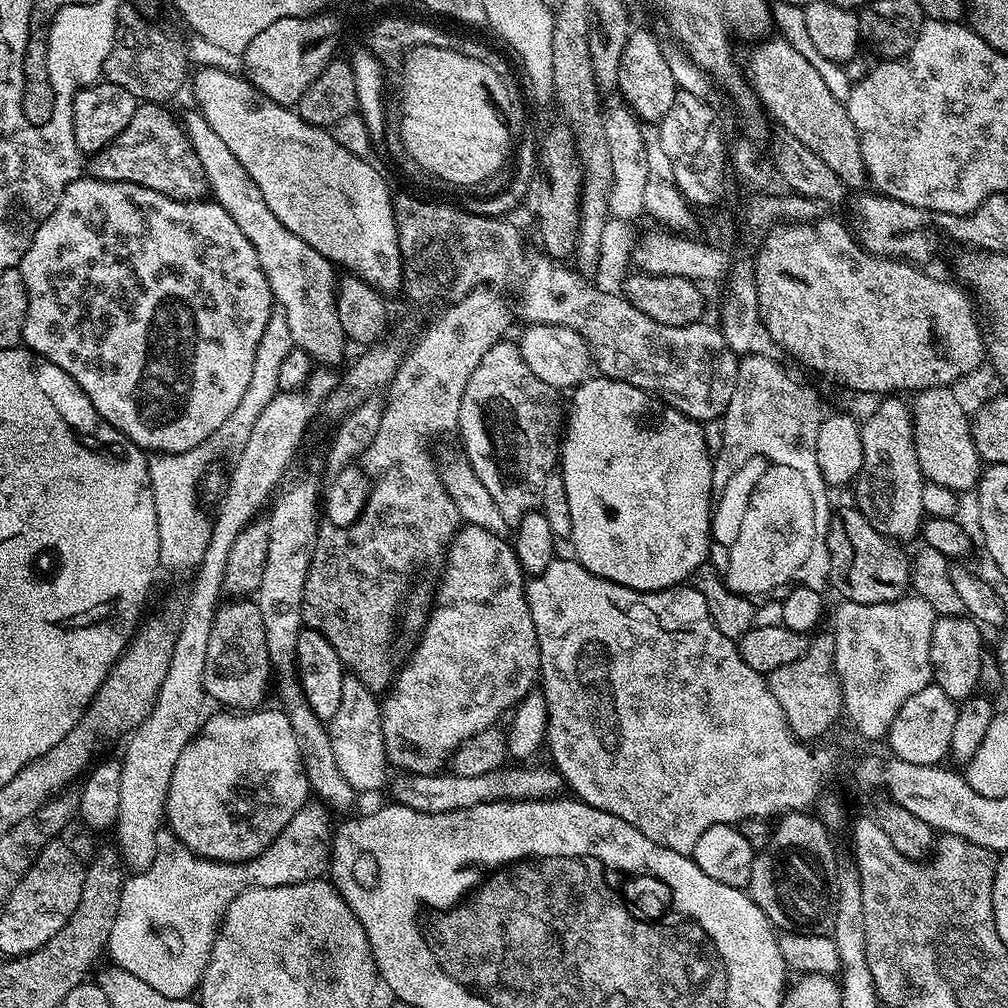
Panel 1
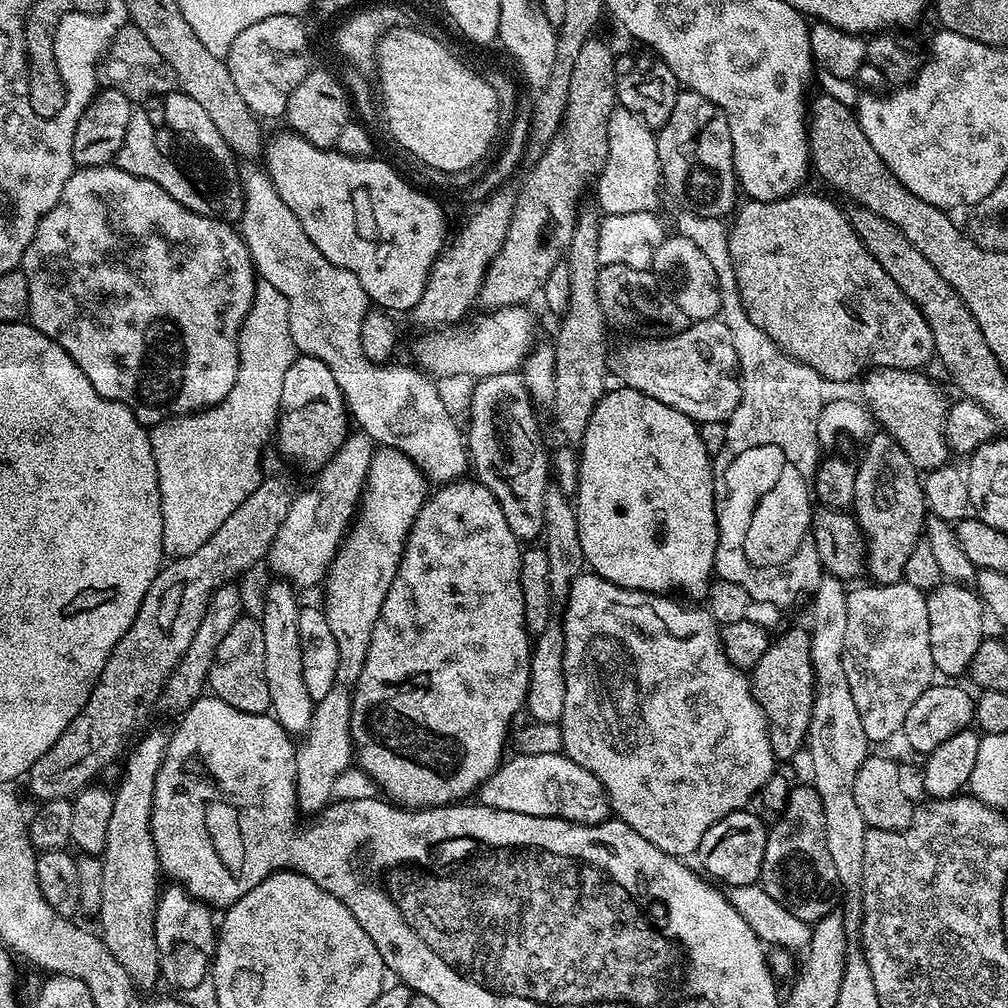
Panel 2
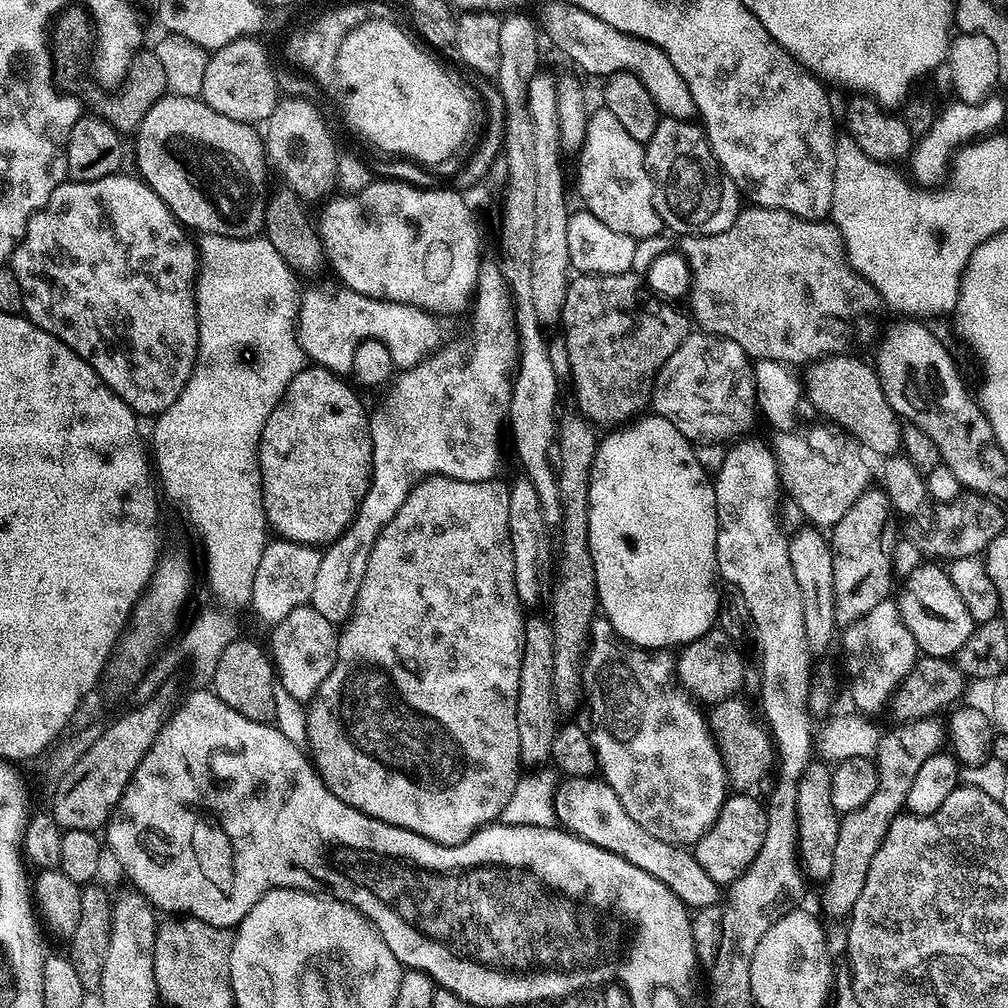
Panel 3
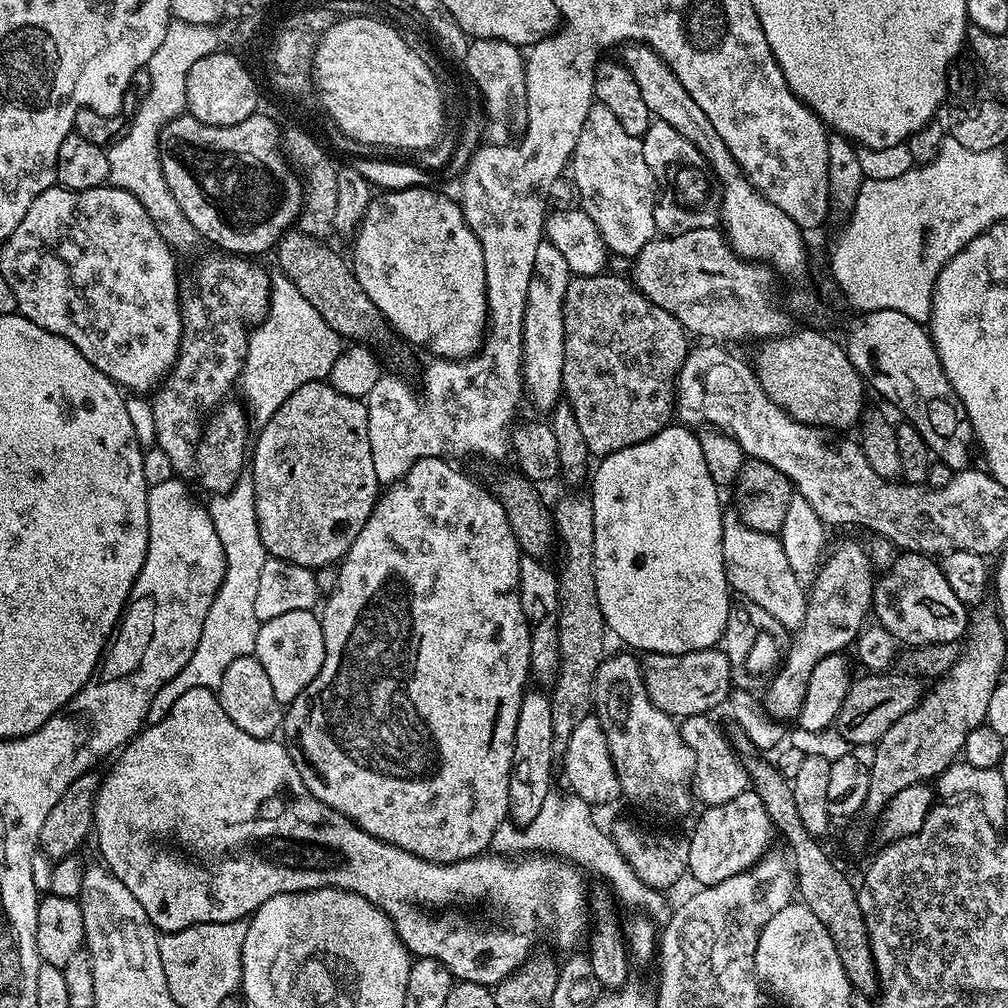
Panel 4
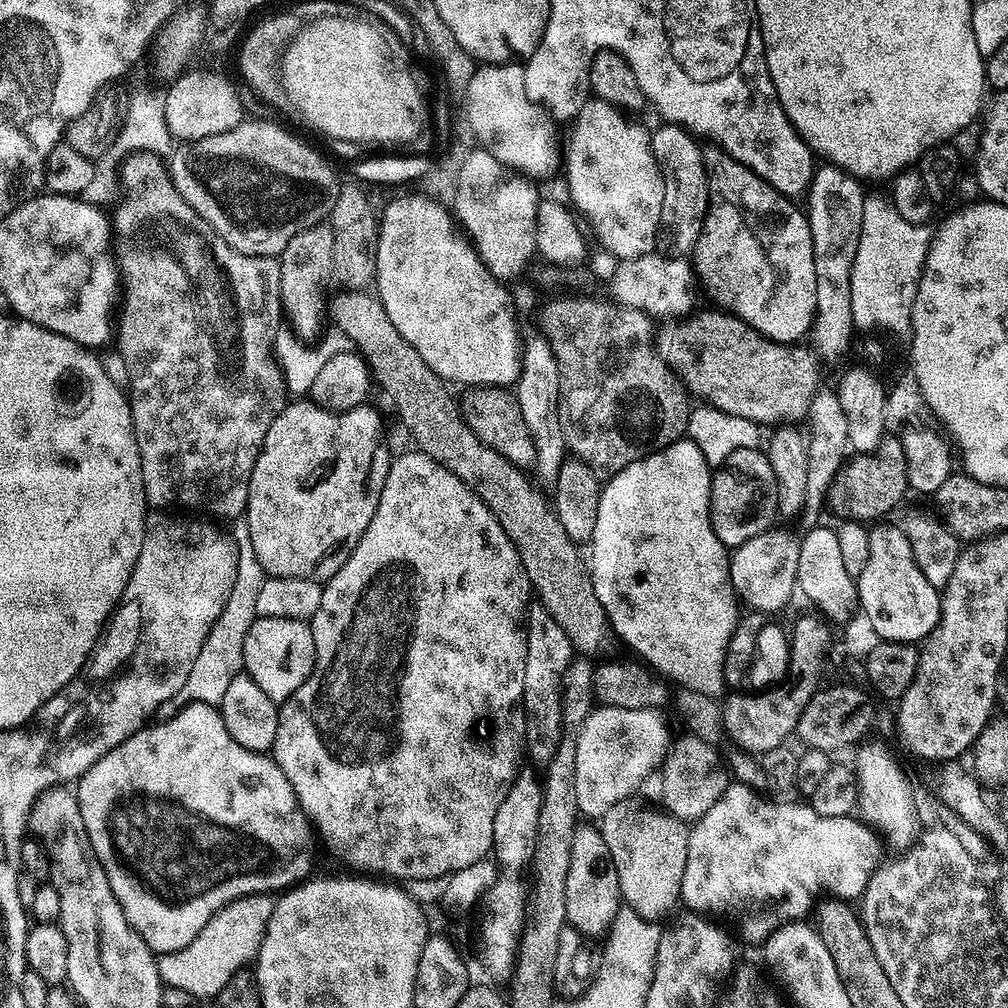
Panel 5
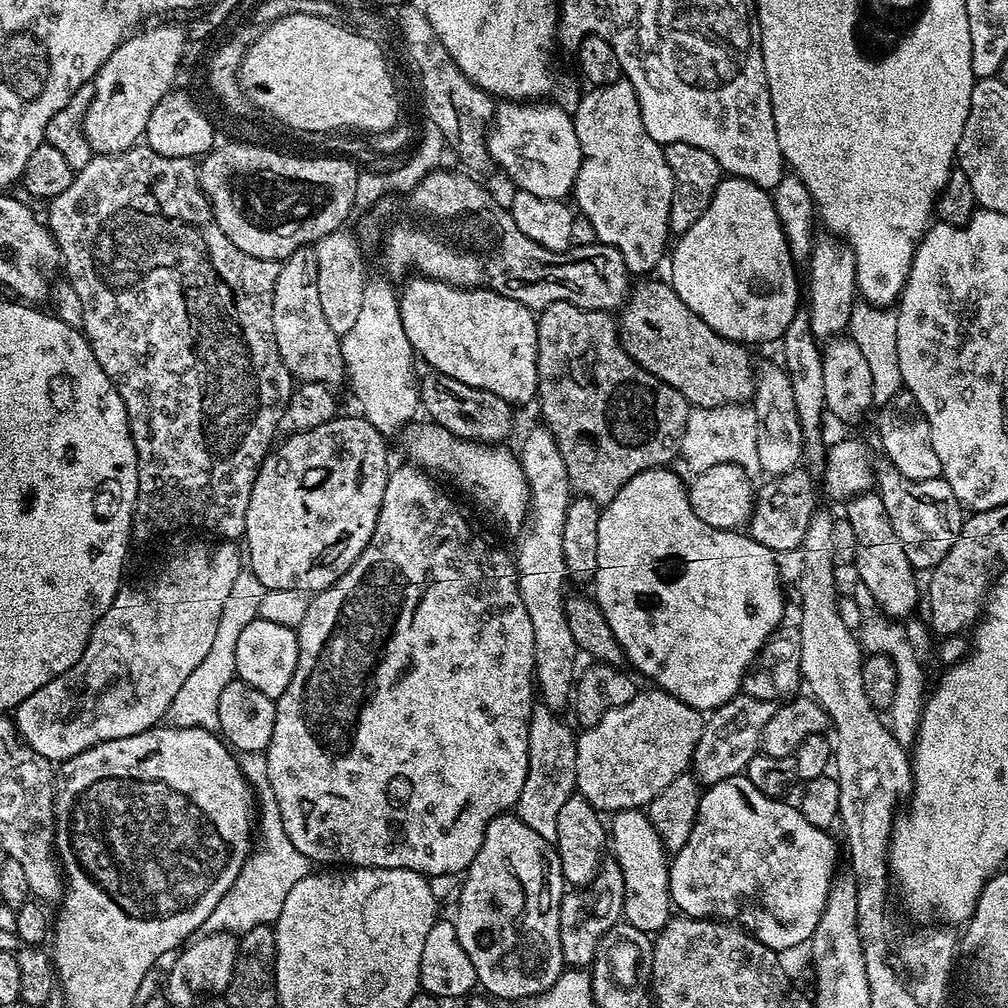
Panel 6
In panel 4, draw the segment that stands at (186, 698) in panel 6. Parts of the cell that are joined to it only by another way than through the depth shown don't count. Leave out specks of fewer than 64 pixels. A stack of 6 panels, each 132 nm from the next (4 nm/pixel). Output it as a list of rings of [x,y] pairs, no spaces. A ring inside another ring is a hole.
[[[241,478],[236,481],[231,492],[213,495],[211,500],[212,504],[209,503],[207,509],[222,542],[226,574],[222,578],[222,586],[218,586],[218,594],[214,594],[210,610],[206,610],[206,622],[202,622],[202,638],[198,638],[198,646],[195,647],[194,654],[190,654],[190,662],[186,662],[186,666],[182,666],[182,670],[174,674],[174,678],[170,678],[170,682],[166,682],[158,694],[154,694],[154,702],[150,702],[148,711],[148,724],[162,722],[162,718],[170,714],[174,702],[178,702],[186,690],[219,688],[226,666],[230,666],[234,658],[251,656],[256,651],[256,635],[261,620],[254,614],[254,594],[257,593],[259,574],[269,554],[264,549],[258,530],[254,486],[251,479]]]

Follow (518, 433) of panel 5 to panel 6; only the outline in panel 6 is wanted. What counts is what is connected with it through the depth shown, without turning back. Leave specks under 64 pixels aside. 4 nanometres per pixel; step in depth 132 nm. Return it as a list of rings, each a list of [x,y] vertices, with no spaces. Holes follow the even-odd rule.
[[[429,371],[427,375],[419,377],[418,387],[420,407],[425,413],[428,411],[429,421],[440,424],[446,430],[450,430],[450,434],[460,436],[464,440],[504,442],[511,434],[514,408],[502,398],[498,398],[498,394],[466,386],[466,382],[458,382],[458,378],[450,378],[441,372]]]

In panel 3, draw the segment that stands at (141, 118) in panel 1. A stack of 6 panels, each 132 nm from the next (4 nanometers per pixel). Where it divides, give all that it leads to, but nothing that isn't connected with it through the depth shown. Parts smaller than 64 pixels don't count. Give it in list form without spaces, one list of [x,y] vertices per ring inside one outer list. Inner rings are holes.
[[[165,94],[146,110],[146,118],[136,127],[134,139],[135,171],[185,228],[196,234],[222,234],[230,238],[254,236],[261,231],[264,206],[259,199],[252,200],[252,184],[260,180],[260,163],[265,163],[266,153],[261,133],[253,125],[218,114],[202,98]]]

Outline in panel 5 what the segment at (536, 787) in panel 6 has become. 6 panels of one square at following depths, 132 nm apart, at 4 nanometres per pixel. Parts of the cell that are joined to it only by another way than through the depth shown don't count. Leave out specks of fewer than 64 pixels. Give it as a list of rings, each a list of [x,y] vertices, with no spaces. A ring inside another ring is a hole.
[[[532,602],[528,605],[526,623],[524,626],[526,634],[526,678],[524,679],[524,742],[526,745],[527,759],[532,759],[540,766],[547,766],[560,745],[560,737],[564,735],[564,723],[562,722],[562,694],[564,693],[564,675],[569,664],[574,659],[574,651],[565,631],[557,622],[554,622],[553,615],[539,602]]]

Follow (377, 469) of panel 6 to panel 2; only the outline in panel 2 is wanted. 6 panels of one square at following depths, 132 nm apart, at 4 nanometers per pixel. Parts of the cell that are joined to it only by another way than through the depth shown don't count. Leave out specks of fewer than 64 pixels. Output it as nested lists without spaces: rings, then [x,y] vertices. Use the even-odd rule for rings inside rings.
[[[297,355],[282,378],[280,414],[274,429],[274,444],[288,460],[297,460],[308,468],[319,470],[331,460],[342,446],[350,431],[350,416],[346,411],[344,396],[330,367],[318,358]],[[349,424],[349,425],[348,425]]]

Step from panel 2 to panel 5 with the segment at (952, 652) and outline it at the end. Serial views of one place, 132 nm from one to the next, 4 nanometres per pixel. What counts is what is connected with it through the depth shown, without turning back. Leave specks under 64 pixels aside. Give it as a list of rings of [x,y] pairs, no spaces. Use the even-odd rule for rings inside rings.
[[[876,522],[868,528],[869,558],[866,559],[866,566],[863,567],[860,576],[855,577],[860,599],[859,611],[870,618],[881,640],[896,640],[899,644],[920,642],[936,629],[936,624],[940,621],[941,593],[926,580],[926,575],[918,568],[903,527],[896,525],[895,528],[892,524],[884,523],[886,522]]]

